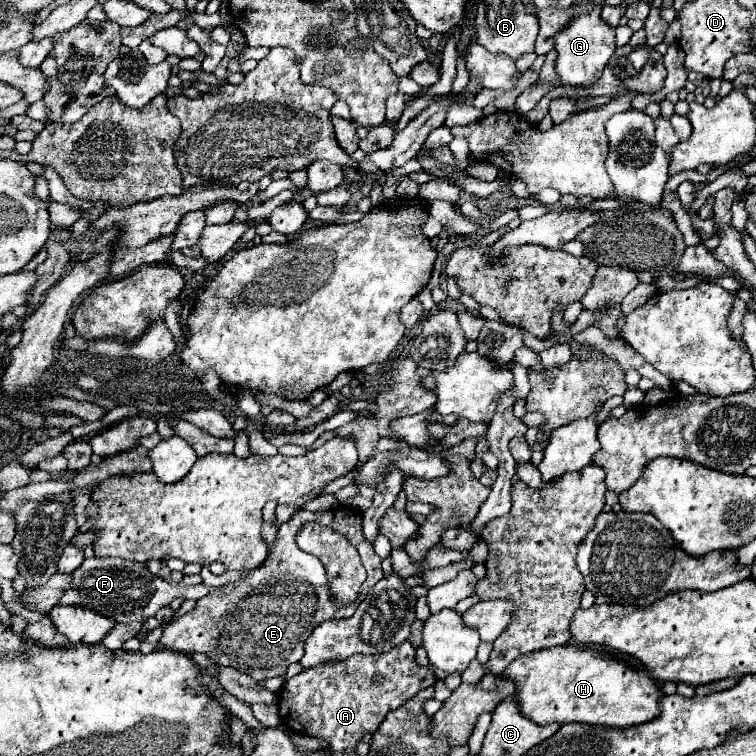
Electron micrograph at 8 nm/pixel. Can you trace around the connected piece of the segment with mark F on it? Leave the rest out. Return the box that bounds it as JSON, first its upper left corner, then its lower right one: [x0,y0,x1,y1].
[60,557,212,623]

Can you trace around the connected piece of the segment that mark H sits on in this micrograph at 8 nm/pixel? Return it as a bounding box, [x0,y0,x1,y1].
[504,645,664,727]

